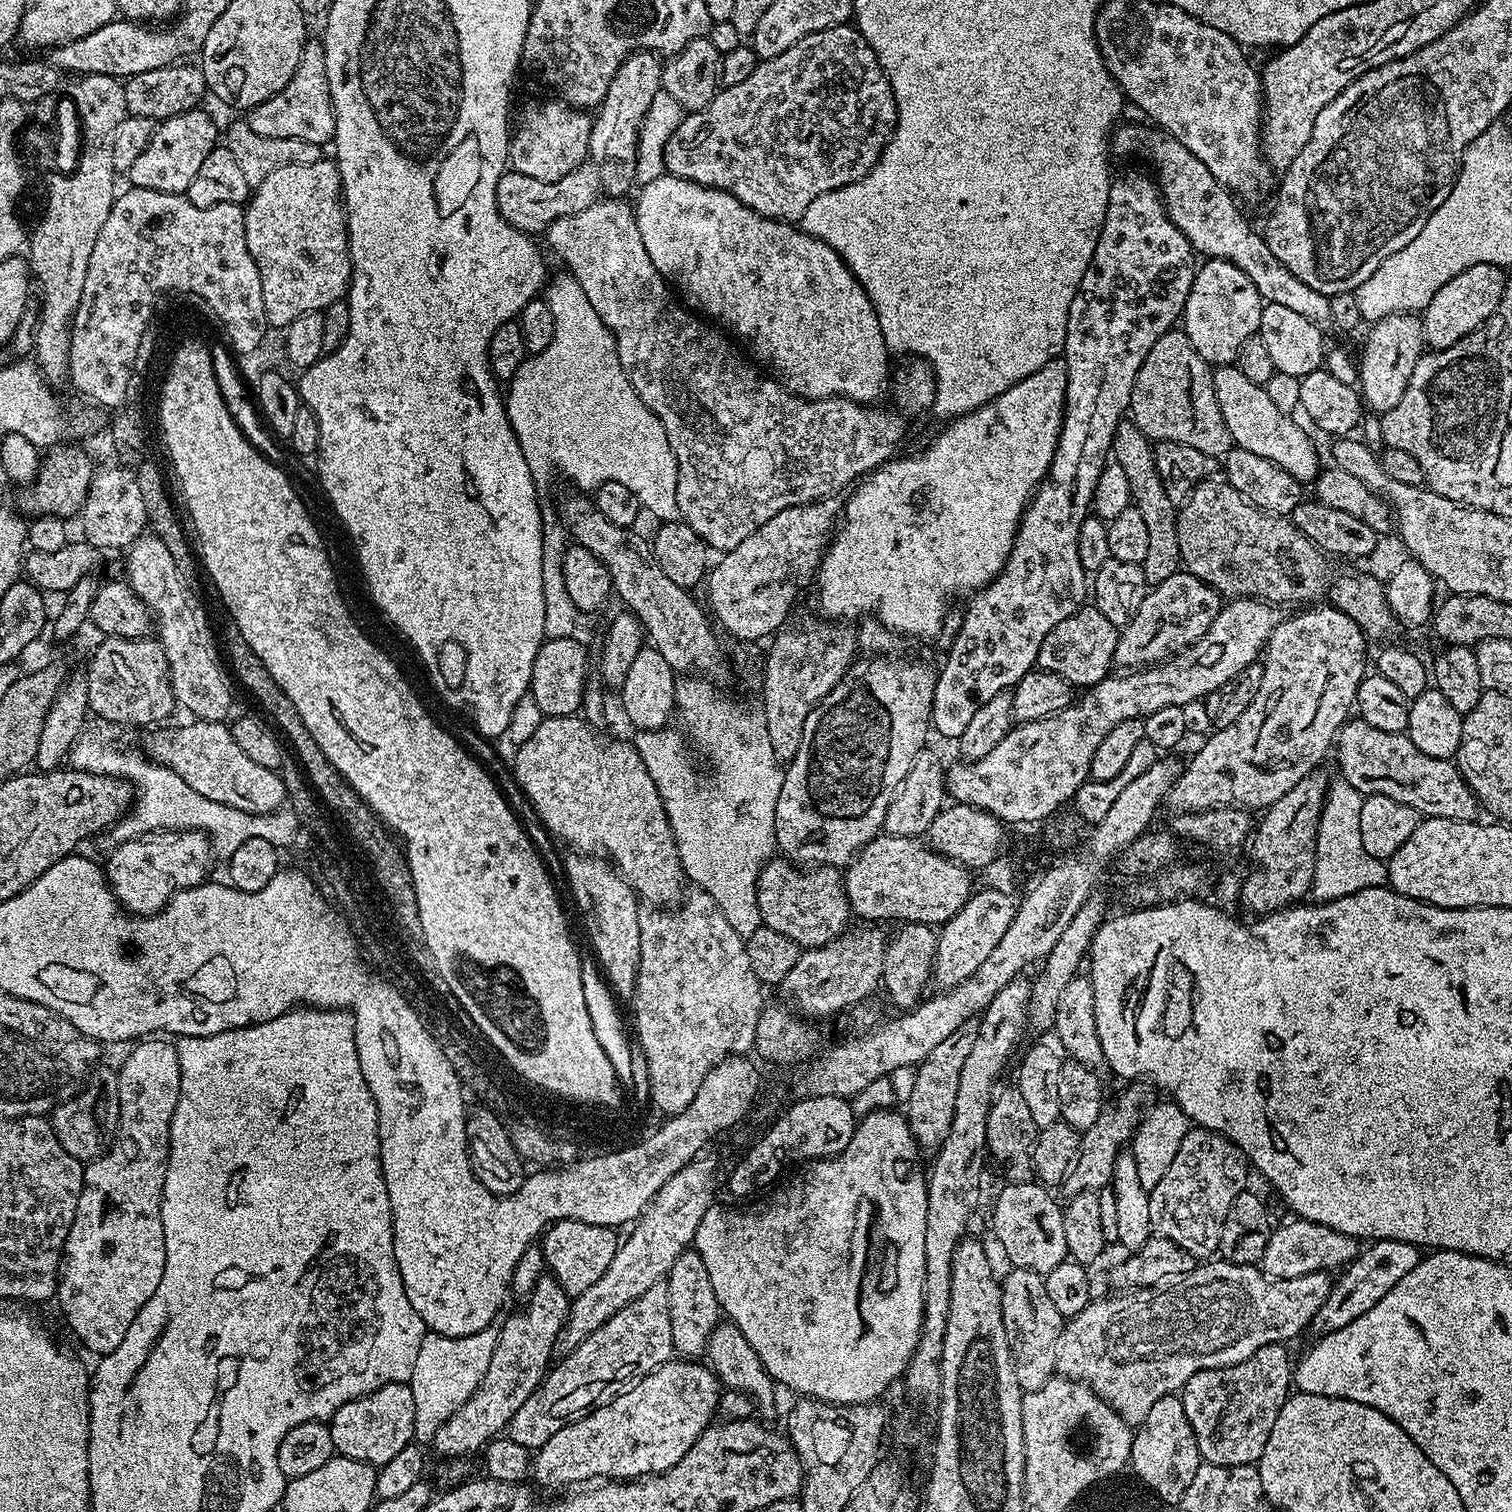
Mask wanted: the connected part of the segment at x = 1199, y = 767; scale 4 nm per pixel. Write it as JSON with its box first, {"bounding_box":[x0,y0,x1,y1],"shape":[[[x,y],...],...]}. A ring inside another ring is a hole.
{"bounding_box":[1166,606,1366,810],"shape":[[[1312,606],[1309,612],[1300,610],[1297,616],[1281,619],[1280,624],[1272,632],[1269,638],[1266,651],[1262,656],[1264,673],[1262,674],[1262,686],[1258,686],[1258,694],[1254,694],[1254,702],[1250,702],[1250,706],[1246,706],[1246,710],[1242,710],[1242,718],[1238,718],[1230,726],[1215,729],[1207,737],[1208,740],[1196,753],[1192,756],[1192,761],[1186,764],[1181,771],[1179,778],[1172,783],[1172,788],[1168,791],[1166,804],[1172,808],[1180,808],[1176,810],[1211,810],[1221,806],[1236,805],[1249,806],[1253,804],[1259,810],[1267,809],[1269,804],[1278,802],[1278,798],[1282,798],[1282,794],[1286,794],[1294,786],[1298,786],[1298,782],[1302,782],[1302,778],[1306,778],[1308,773],[1317,771],[1320,759],[1333,747],[1334,741],[1337,739],[1340,727],[1349,719],[1350,713],[1353,711],[1356,703],[1356,695],[1358,694],[1358,686],[1364,680],[1366,669],[1364,669],[1364,644],[1366,645],[1366,637],[1362,629],[1356,625],[1346,613],[1341,612],[1335,606],[1329,608],[1316,608],[1320,606]]]}

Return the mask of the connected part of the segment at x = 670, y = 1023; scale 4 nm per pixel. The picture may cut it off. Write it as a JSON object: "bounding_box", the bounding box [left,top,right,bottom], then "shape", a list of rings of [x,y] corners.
{"bounding_box":[634,891,766,1118],"shape":[[[693,891],[683,897],[675,910],[640,913],[640,961],[634,993],[636,1036],[649,1064],[651,1103],[668,1118],[694,1102],[706,1074],[710,1074],[718,1062],[727,1056],[747,1053],[753,1047],[760,1012],[766,1005],[765,989],[750,966],[745,937],[730,926],[710,894]]]}

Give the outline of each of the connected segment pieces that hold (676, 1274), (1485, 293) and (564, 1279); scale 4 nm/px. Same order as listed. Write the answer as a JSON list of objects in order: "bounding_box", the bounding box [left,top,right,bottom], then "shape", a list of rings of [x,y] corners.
[{"bounding_box":[666,1250,721,1358],"shape":[[[694,1250],[678,1254],[678,1262],[670,1266],[666,1277],[670,1294],[670,1334],[673,1349],[684,1358],[700,1358],[705,1355],[710,1334],[721,1323],[720,1303],[706,1271],[706,1262]]]},{"bounding_box":[1422,264,1504,350],"shape":[[[1479,264],[1470,266],[1470,270],[1462,270],[1462,274],[1454,274],[1454,278],[1450,278],[1450,282],[1446,282],[1422,309],[1425,345],[1432,350],[1449,348],[1474,330],[1484,327],[1504,297],[1504,272],[1499,264]]]},{"bounding_box":[543,1220,618,1297],"shape":[[[557,1220],[543,1233],[544,1262],[547,1271],[555,1276],[569,1297],[582,1295],[606,1274],[606,1266],[614,1258],[618,1247],[617,1233],[610,1228],[594,1226],[581,1220]]]}]

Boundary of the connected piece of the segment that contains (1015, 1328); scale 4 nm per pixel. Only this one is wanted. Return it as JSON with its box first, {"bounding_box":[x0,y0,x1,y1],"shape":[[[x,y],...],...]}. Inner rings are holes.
{"bounding_box":[1000,1268,1066,1392],"shape":[[[1012,1268],[1008,1277],[1003,1277],[1000,1285],[1000,1301],[1002,1302],[1002,1322],[1006,1326],[1008,1335],[1008,1345],[1012,1351],[1012,1361],[1014,1370],[1018,1374],[1018,1382],[1024,1392],[1033,1392],[1052,1379],[1056,1372],[1056,1355],[1058,1354],[1058,1342],[1064,1329],[1066,1318],[1058,1314],[1054,1307],[1054,1301],[1050,1298],[1050,1293],[1046,1291],[1046,1282],[1041,1273],[1029,1268]]]}

